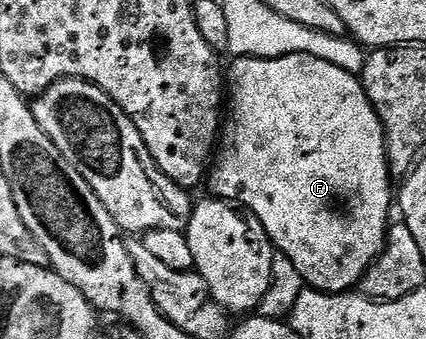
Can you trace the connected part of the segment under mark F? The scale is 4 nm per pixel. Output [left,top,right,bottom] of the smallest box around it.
[209,52,393,294]

